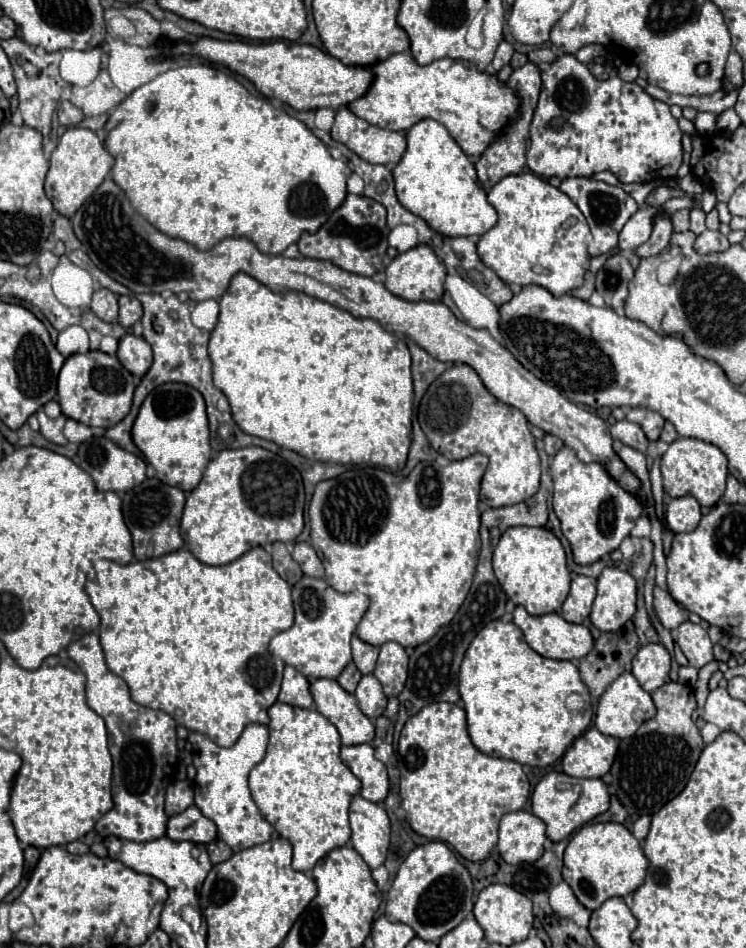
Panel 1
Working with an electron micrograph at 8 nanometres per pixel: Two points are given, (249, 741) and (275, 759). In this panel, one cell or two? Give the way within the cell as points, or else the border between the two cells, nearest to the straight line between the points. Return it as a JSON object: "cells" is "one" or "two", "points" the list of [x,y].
{"cells":"two","points":[[267,726],[269,742],[266,755],[260,763],[257,763],[251,769],[248,784],[259,811],[279,832],[280,836]]}

